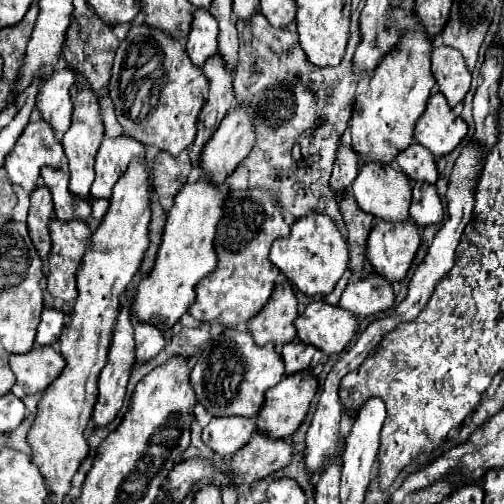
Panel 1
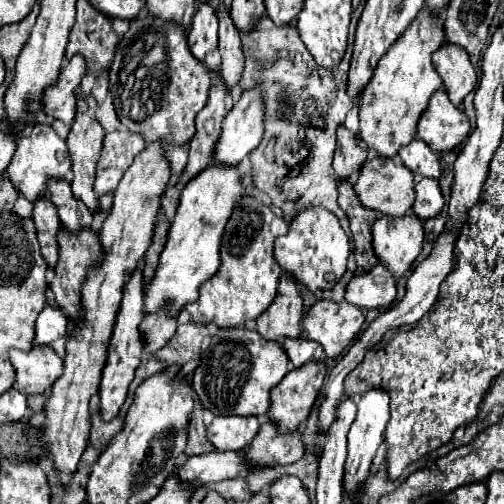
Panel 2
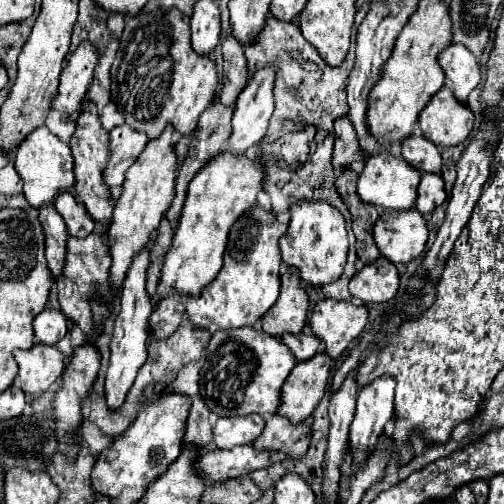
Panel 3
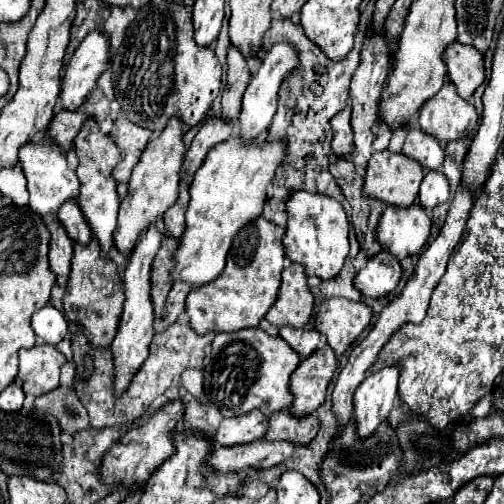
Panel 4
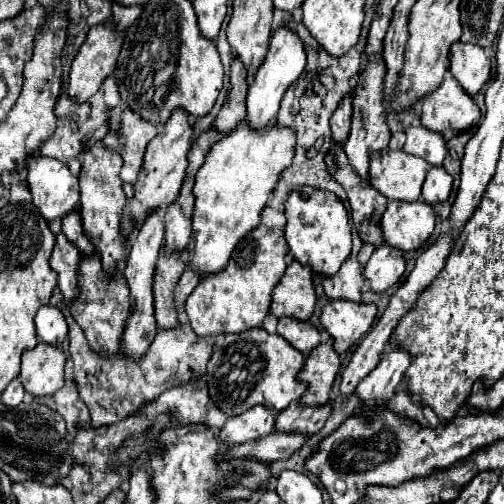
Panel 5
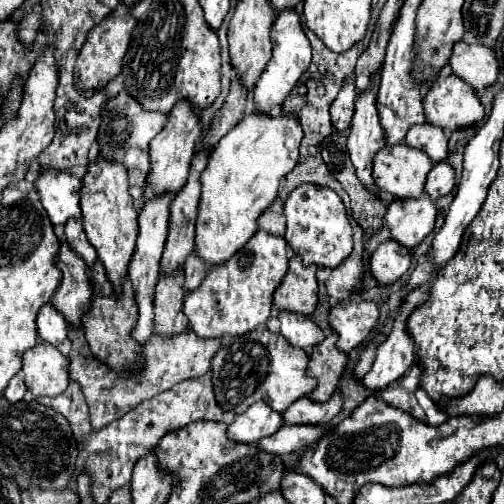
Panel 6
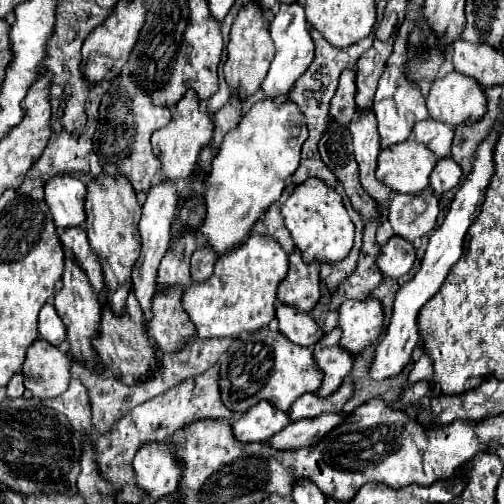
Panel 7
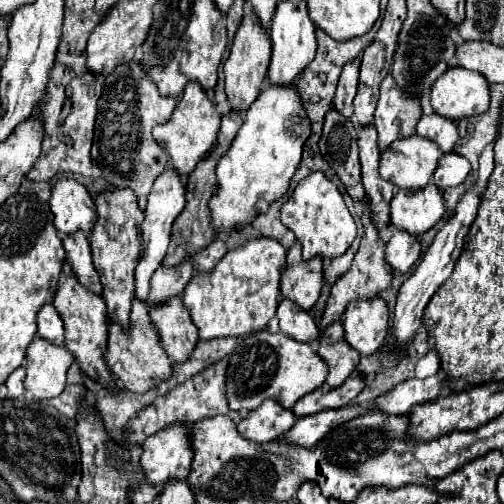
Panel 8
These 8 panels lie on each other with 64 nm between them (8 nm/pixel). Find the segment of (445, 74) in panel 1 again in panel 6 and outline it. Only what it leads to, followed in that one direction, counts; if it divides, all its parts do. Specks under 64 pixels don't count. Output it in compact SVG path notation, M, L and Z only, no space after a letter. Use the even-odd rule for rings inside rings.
M462 40L454 44L450 68L474 90L482 90L494 84L500 74L500 64L496 60L494 50L484 48L480 44L466 44Z

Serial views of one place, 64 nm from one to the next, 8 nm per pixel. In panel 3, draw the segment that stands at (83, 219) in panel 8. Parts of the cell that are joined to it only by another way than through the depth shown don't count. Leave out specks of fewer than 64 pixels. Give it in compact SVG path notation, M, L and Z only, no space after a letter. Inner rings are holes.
M46 126L36 128L34 132L30 132L16 150L16 158L14 158L14 168L18 172L18 176L22 178L24 184L24 196L28 200L30 206L38 208L40 204L48 204L54 202L54 198L60 192L72 190L74 184L74 172L72 172L72 156L70 156L70 148L66 142L62 142L58 136L54 136Z

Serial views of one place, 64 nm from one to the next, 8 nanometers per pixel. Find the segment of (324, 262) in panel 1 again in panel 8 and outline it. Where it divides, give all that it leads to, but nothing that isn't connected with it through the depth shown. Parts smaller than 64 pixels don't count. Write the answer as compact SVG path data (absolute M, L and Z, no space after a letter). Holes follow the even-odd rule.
M320 172L306 176L288 202L282 206L282 222L296 234L296 240L302 244L302 258L310 260L314 256L320 258L336 258L342 256L356 238L356 224L344 204L338 188Z

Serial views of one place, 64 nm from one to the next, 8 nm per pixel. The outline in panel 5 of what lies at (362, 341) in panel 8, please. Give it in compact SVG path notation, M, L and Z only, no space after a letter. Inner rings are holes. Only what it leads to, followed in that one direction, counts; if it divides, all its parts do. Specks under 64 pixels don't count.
M332 300L320 314L322 328L330 334L334 350L350 350L370 328L376 318L374 304L362 304L352 300Z

